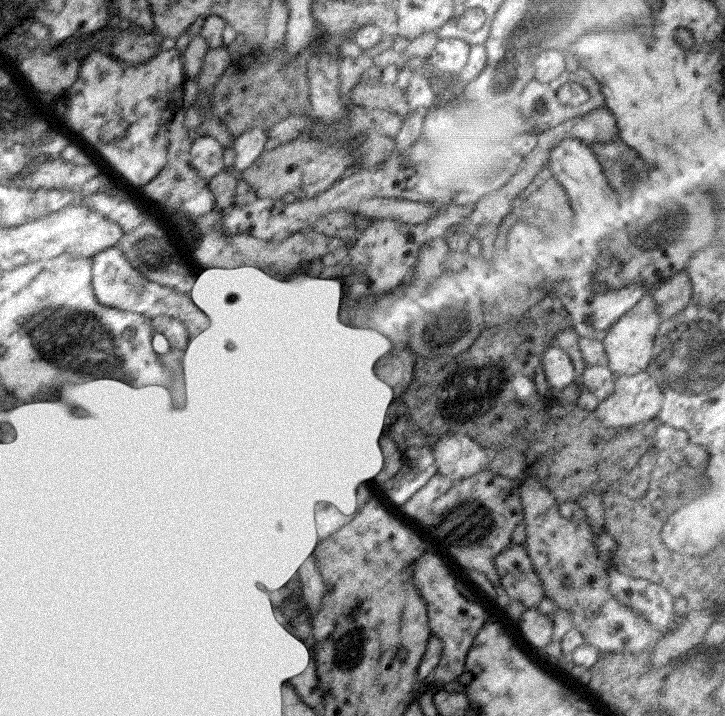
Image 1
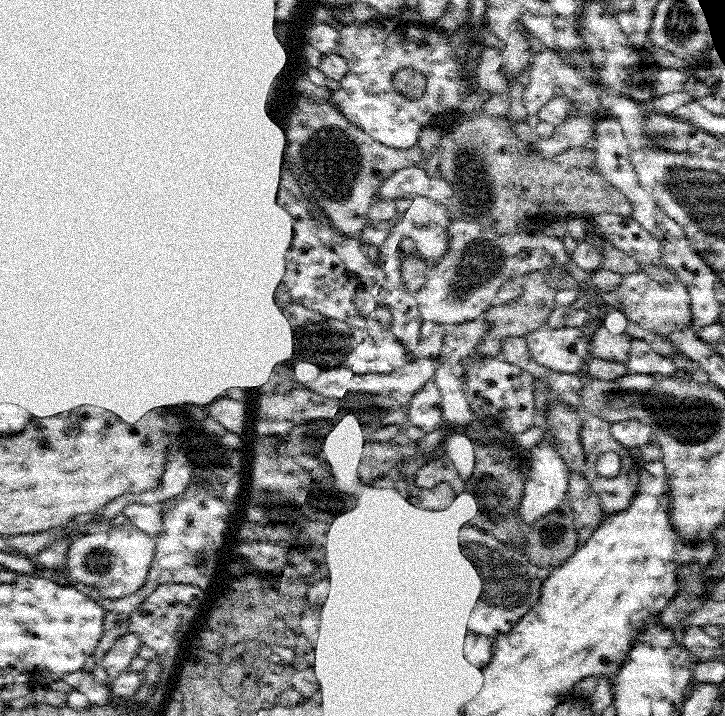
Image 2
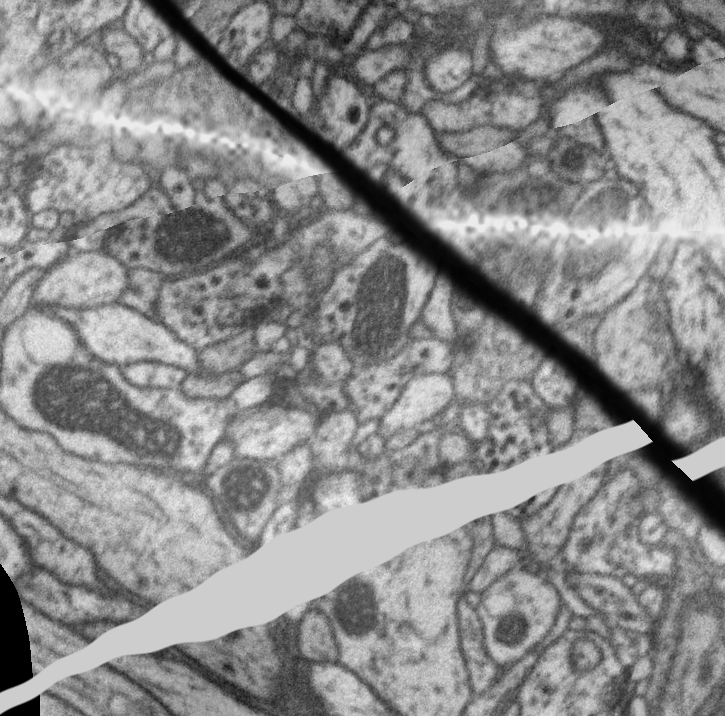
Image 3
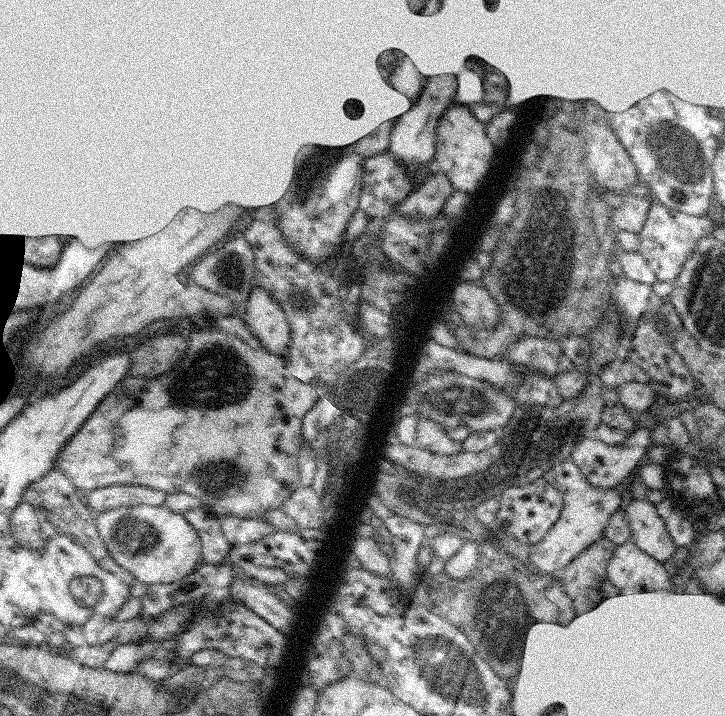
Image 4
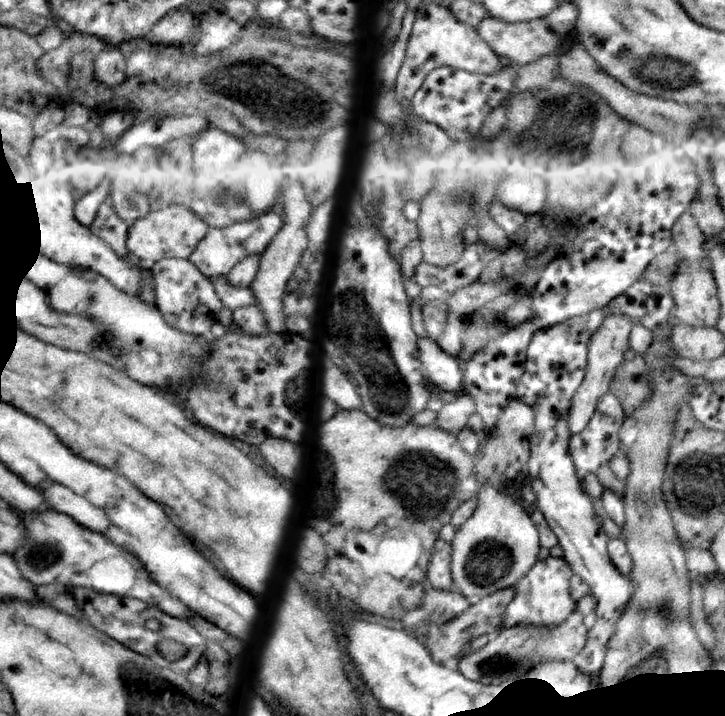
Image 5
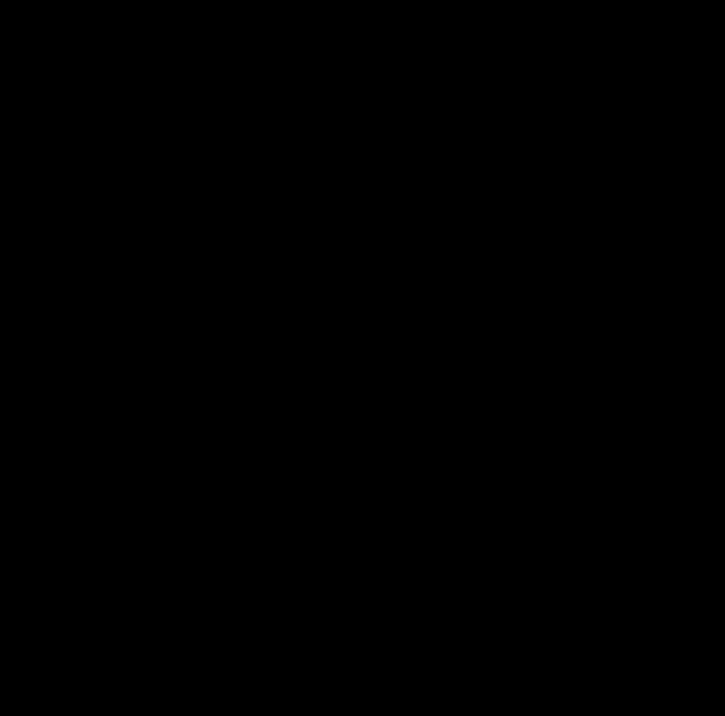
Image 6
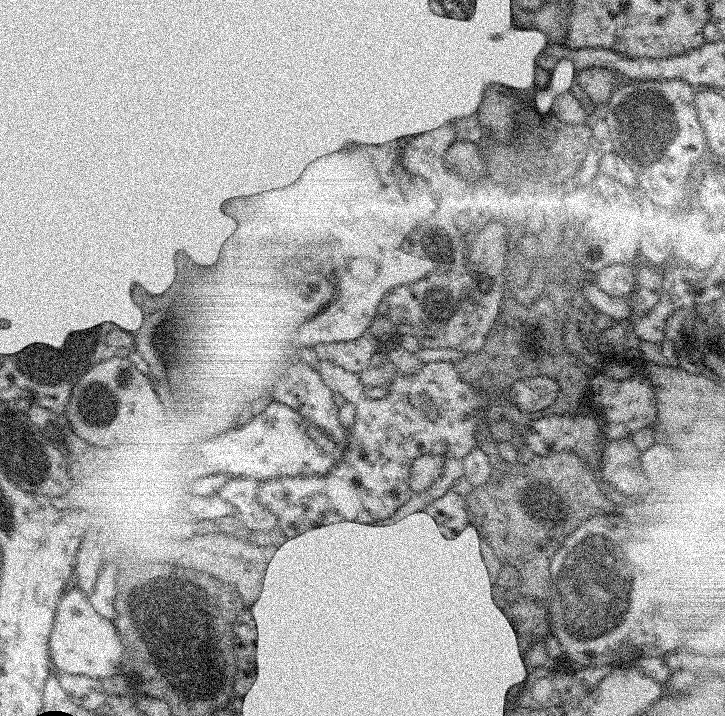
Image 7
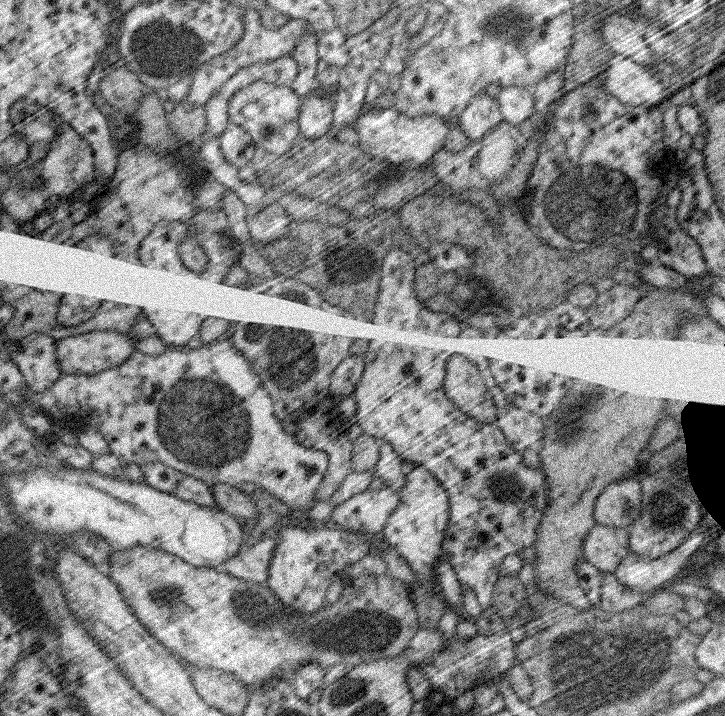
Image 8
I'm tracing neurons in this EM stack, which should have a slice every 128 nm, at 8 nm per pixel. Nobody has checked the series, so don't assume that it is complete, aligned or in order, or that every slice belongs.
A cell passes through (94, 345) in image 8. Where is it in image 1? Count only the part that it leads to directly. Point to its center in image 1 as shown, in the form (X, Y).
(75, 230)

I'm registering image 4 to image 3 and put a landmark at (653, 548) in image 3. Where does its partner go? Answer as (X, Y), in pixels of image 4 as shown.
(188, 665)

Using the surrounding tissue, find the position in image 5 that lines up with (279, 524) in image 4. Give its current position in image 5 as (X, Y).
(468, 440)

